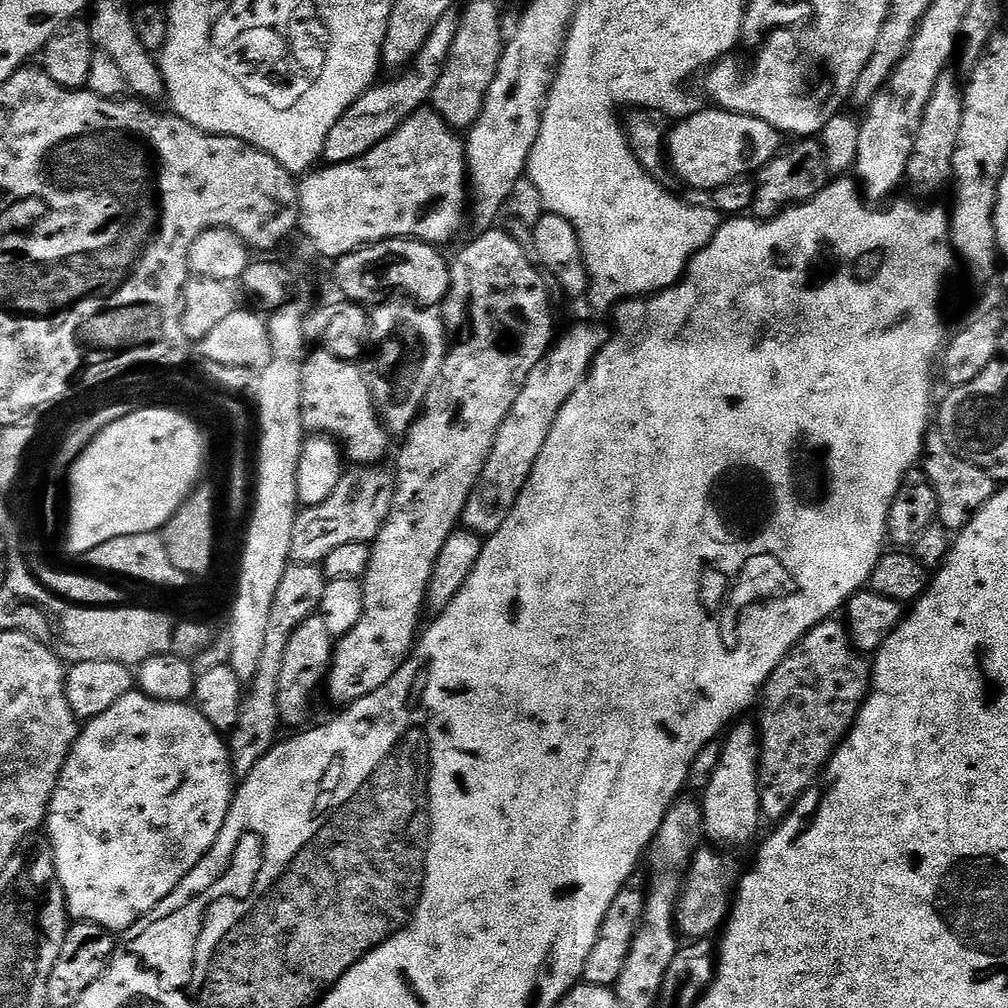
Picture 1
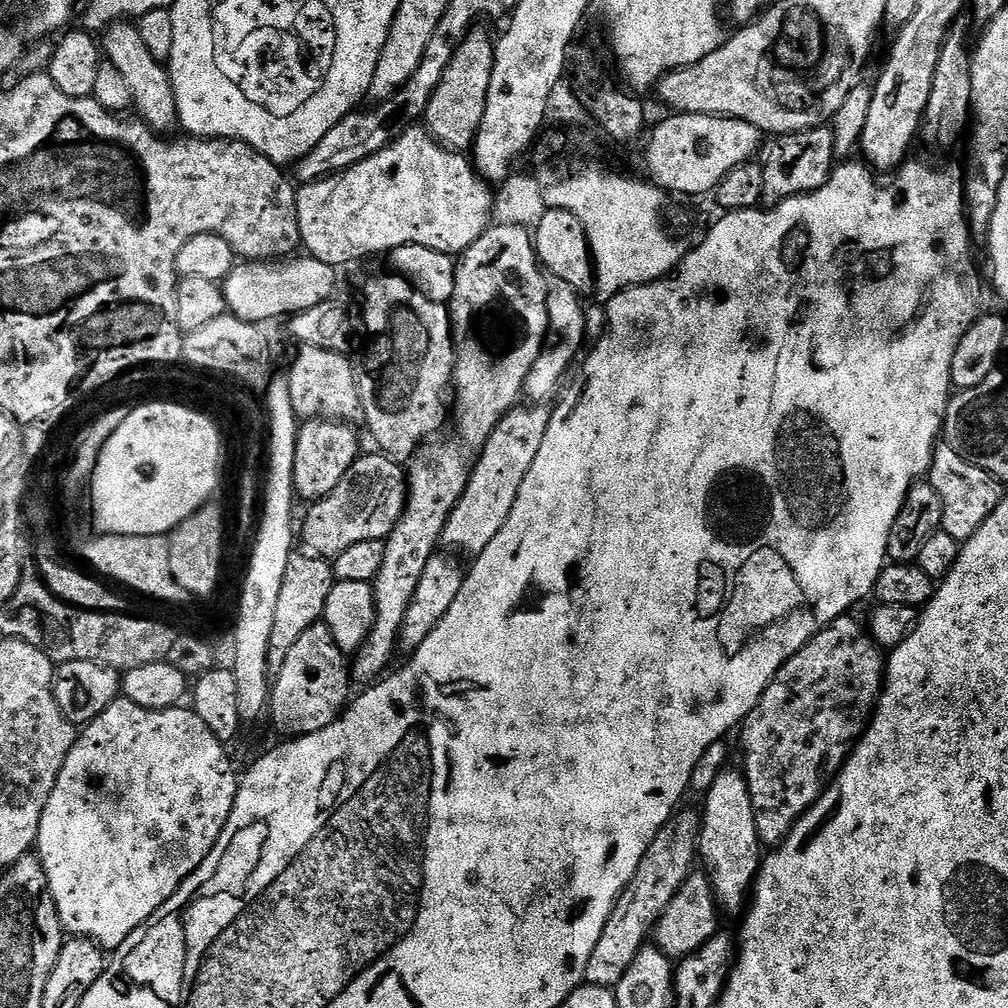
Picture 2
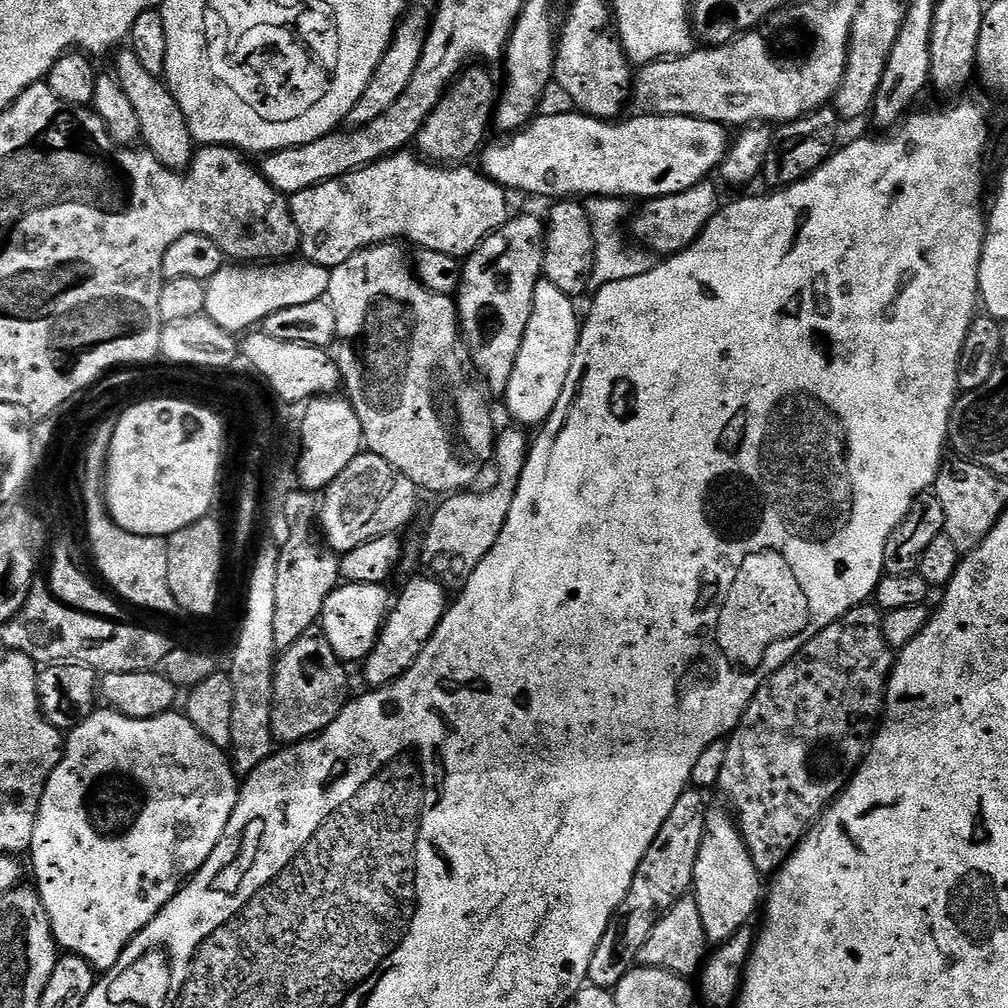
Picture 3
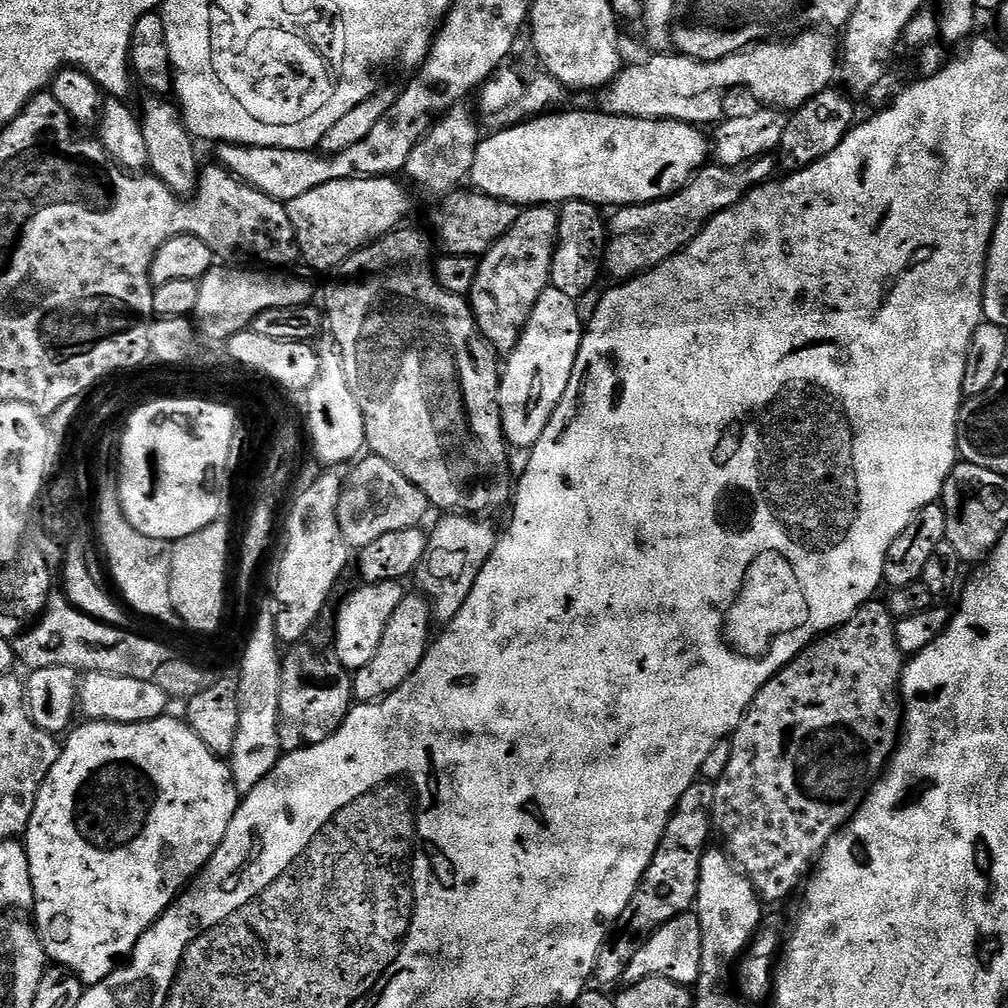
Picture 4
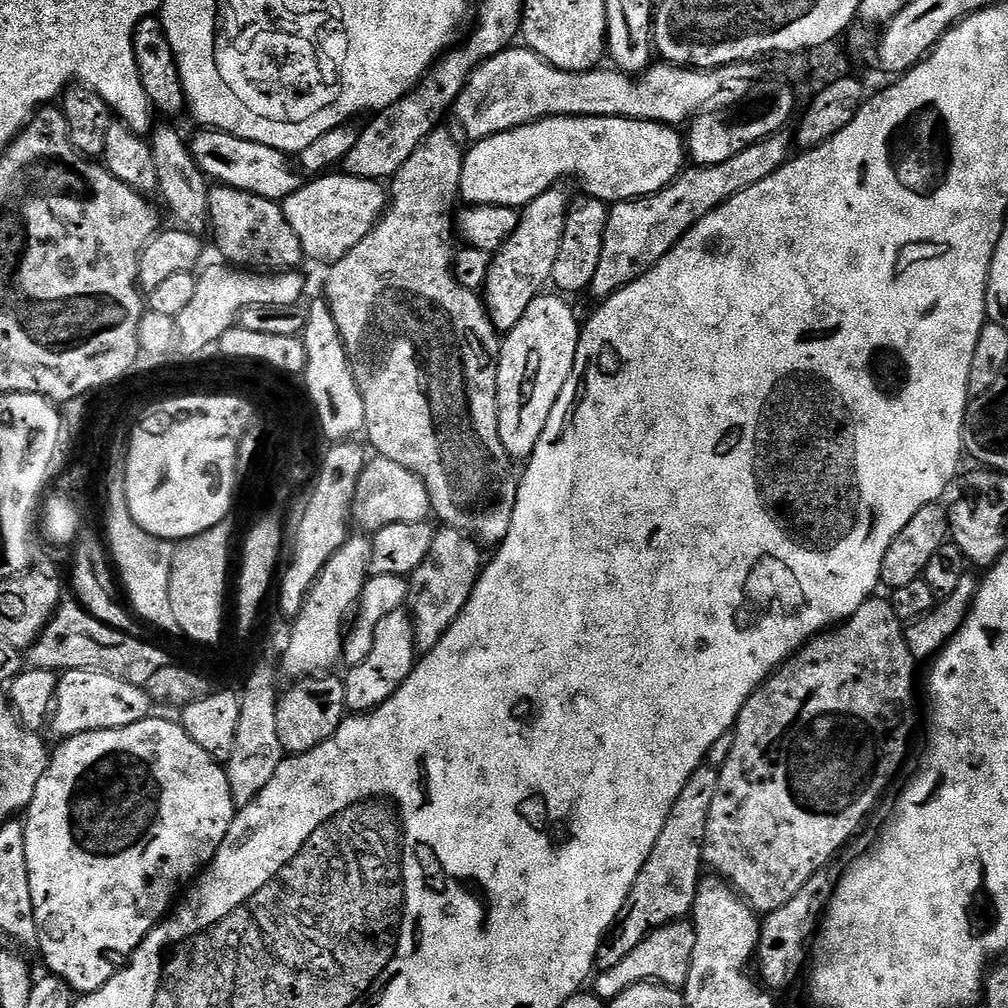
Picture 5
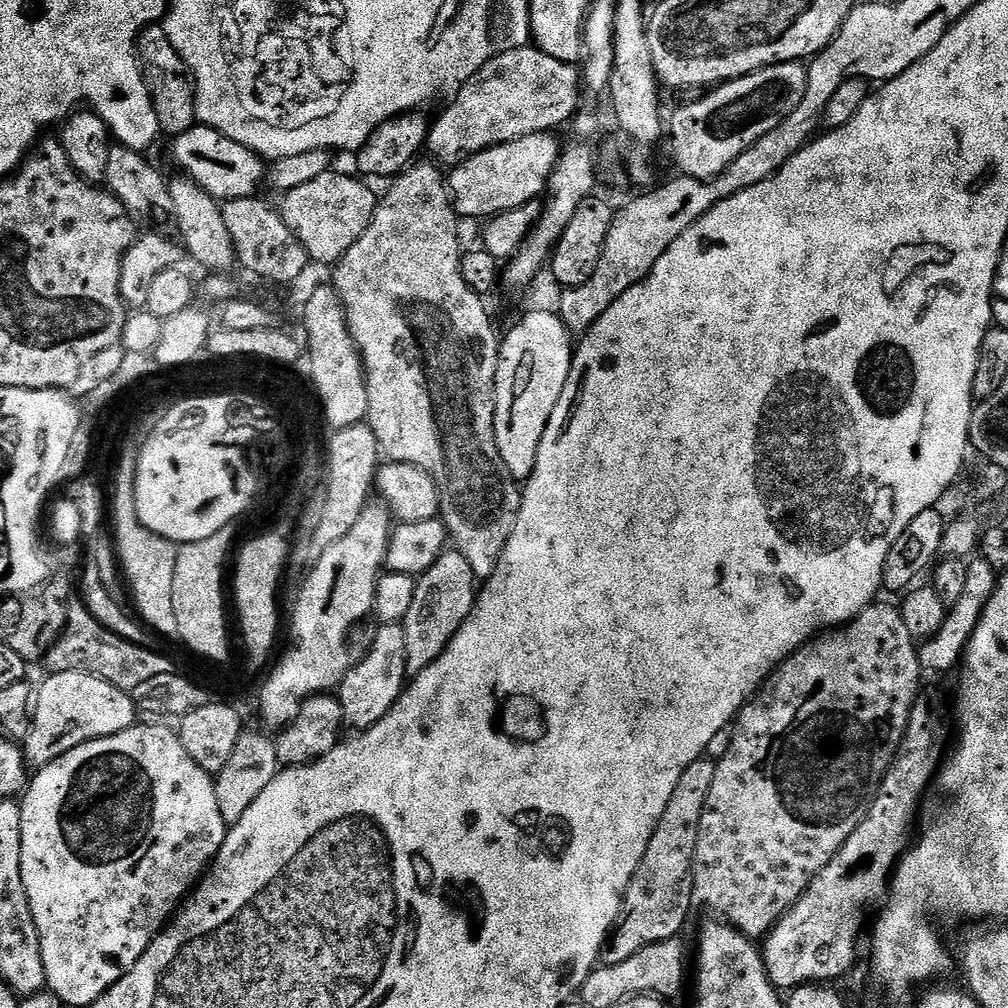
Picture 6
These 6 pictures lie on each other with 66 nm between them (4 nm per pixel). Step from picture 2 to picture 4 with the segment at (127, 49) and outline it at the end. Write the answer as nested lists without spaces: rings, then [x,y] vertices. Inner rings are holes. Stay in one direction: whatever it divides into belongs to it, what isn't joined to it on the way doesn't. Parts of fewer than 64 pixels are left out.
[[[151,94],[145,97],[144,105],[138,108],[138,112],[142,135],[146,137],[146,154],[151,175],[158,177],[177,196],[191,197],[202,175],[202,163],[196,157],[197,145],[194,137],[184,125],[184,117],[181,116],[179,107],[171,99]]]

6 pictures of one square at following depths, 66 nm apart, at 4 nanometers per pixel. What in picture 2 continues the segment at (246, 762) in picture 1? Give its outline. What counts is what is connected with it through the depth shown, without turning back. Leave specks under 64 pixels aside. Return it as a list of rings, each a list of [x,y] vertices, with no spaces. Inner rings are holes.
[[[300,550],[293,551],[292,557],[286,562],[286,575],[282,577],[282,591],[278,594],[278,606],[274,610],[274,627],[270,629],[268,650],[269,665],[279,666],[286,662],[286,654],[290,654],[294,642],[310,626],[323,621],[326,598],[330,598],[333,583],[332,565],[327,559],[313,558]]]

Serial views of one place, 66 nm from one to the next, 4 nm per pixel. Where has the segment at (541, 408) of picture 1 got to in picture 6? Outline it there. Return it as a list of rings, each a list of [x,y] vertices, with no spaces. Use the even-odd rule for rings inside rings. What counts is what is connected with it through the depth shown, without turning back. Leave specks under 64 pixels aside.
[[[445,550],[416,581],[414,602],[410,602],[410,610],[402,621],[404,637],[406,638],[406,666],[409,673],[415,674],[426,670],[442,650],[458,634],[462,622],[472,613],[478,595],[478,581],[470,570],[470,562],[462,558],[455,550]]]

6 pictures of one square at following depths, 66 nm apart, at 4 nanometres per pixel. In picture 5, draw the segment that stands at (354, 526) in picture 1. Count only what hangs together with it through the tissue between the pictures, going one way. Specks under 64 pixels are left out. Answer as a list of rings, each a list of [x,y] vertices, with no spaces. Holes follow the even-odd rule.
[[[376,456],[365,463],[352,495],[350,513],[351,523],[355,527],[357,524],[361,533],[371,534],[394,522],[423,524],[429,519],[431,511],[430,494],[426,486],[414,473],[406,470],[406,466],[398,466],[398,462],[390,462],[384,456]]]

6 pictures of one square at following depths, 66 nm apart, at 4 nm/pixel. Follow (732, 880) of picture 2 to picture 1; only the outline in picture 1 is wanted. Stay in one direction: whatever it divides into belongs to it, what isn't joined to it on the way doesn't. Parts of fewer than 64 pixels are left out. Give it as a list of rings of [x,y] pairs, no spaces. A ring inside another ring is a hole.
[[[733,723],[727,729],[722,740],[718,766],[710,782],[702,789],[703,835],[707,839],[709,836],[713,845],[724,850],[733,850],[732,848],[740,848],[743,844],[750,843],[760,824],[762,825],[760,787],[757,786],[760,773],[760,737],[755,723],[744,723]]]

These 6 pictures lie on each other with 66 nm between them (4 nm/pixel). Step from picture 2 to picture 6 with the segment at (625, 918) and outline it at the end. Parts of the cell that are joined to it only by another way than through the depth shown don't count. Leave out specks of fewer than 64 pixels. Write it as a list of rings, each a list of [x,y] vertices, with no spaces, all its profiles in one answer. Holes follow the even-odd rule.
[[[701,758],[686,766],[682,778],[678,778],[678,786],[674,786],[666,814],[662,814],[654,830],[654,838],[650,838],[650,846],[646,846],[646,854],[626,890],[616,927],[608,933],[600,951],[600,960],[604,964],[621,964],[654,942],[674,940],[681,935],[688,915],[694,912],[692,864],[696,861],[702,810],[714,782],[715,769],[715,760]]]

